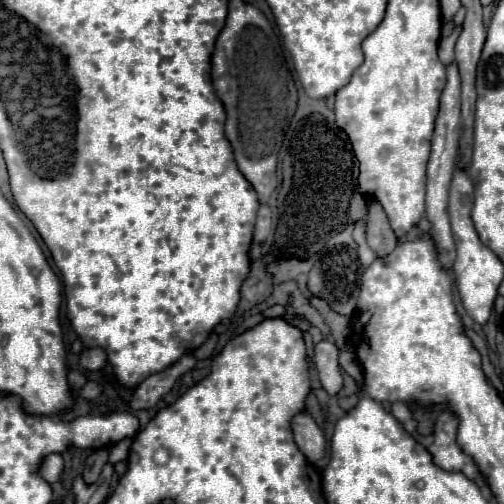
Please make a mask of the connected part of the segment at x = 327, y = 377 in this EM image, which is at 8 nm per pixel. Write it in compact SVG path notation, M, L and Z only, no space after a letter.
M323 339L321 343L315 345L315 365L319 371L319 381L323 389L329 395L337 395L339 389L343 387L343 377L339 373L339 349L335 343Z

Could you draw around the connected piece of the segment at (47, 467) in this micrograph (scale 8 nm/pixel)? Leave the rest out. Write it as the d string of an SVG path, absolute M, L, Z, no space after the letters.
M57 453L49 455L49 459L45 459L45 463L41 465L41 475L45 475L45 481L55 483L59 481L61 473L63 473L63 457Z

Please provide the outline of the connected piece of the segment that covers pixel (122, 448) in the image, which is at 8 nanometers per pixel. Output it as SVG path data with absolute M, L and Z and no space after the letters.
M123 439L121 443L115 443L109 447L109 463L115 465L123 459L127 459L127 453L129 453L129 447L131 447L131 439Z

